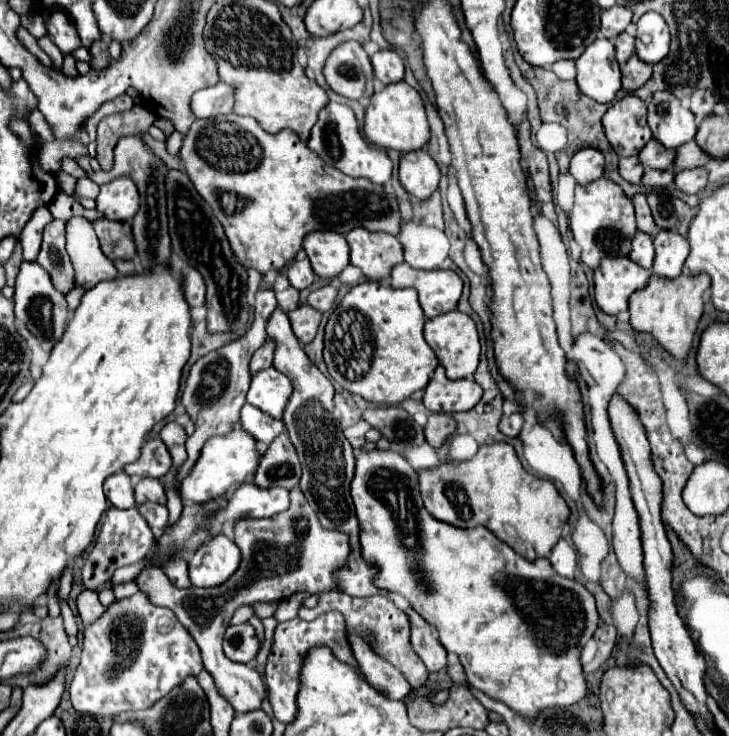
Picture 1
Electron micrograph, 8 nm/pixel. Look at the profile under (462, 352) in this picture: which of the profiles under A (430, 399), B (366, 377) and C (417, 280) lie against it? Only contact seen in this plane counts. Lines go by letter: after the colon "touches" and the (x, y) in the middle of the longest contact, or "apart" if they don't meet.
A: touches (452, 378)
B: touches (427, 342)
C: touches (441, 314)

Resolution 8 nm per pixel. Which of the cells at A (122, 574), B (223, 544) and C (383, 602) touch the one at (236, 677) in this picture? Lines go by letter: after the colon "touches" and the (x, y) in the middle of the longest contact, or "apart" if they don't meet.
A: touches (141, 571)
B: touches (230, 576)
C: touches (327, 591)

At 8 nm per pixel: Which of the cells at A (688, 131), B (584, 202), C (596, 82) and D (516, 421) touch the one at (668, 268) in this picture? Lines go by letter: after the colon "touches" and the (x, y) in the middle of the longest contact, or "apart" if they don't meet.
A: apart
B: apart
C: apart
D: apart

